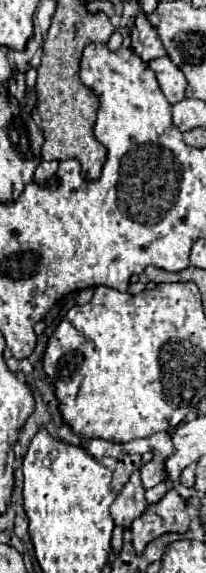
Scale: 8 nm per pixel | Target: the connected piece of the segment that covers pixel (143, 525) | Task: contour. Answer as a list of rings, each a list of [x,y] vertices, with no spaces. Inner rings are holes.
[[[170,489],[168,495],[160,499],[160,505],[148,505],[142,517],[132,523],[130,531],[136,555],[142,555],[144,547],[164,533],[186,533],[188,525],[190,519],[186,519],[186,499],[182,499],[174,489]]]

